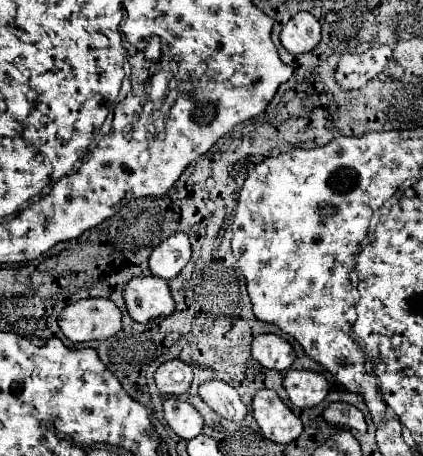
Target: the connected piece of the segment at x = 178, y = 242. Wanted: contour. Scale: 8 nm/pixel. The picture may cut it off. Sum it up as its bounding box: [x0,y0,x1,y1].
[148,233,192,281]

